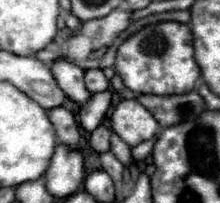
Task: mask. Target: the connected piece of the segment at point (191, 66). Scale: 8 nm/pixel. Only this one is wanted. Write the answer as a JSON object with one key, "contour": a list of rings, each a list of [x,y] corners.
{"contour":[[[158,23],[144,27],[134,37],[124,41],[116,55],[116,71],[124,85],[136,95],[174,95],[188,93],[200,75],[194,61],[192,33],[182,23]]]}

